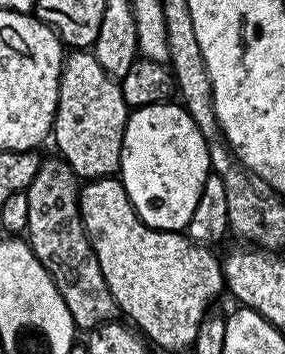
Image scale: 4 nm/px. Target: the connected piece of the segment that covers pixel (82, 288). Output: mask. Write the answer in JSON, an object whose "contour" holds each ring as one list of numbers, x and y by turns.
{"contour":[[52,155,48,161,47,158,40,160,37,175,33,175,33,183,29,183,25,191,29,199,25,240,45,271,49,271,55,280,57,291,61,291,61,299,65,299,65,307,69,307,69,315,73,315,76,326,90,331,112,320,117,306,109,291,109,283,105,283,105,275,101,275,97,255,79,217,80,188,74,171,62,157]]}

